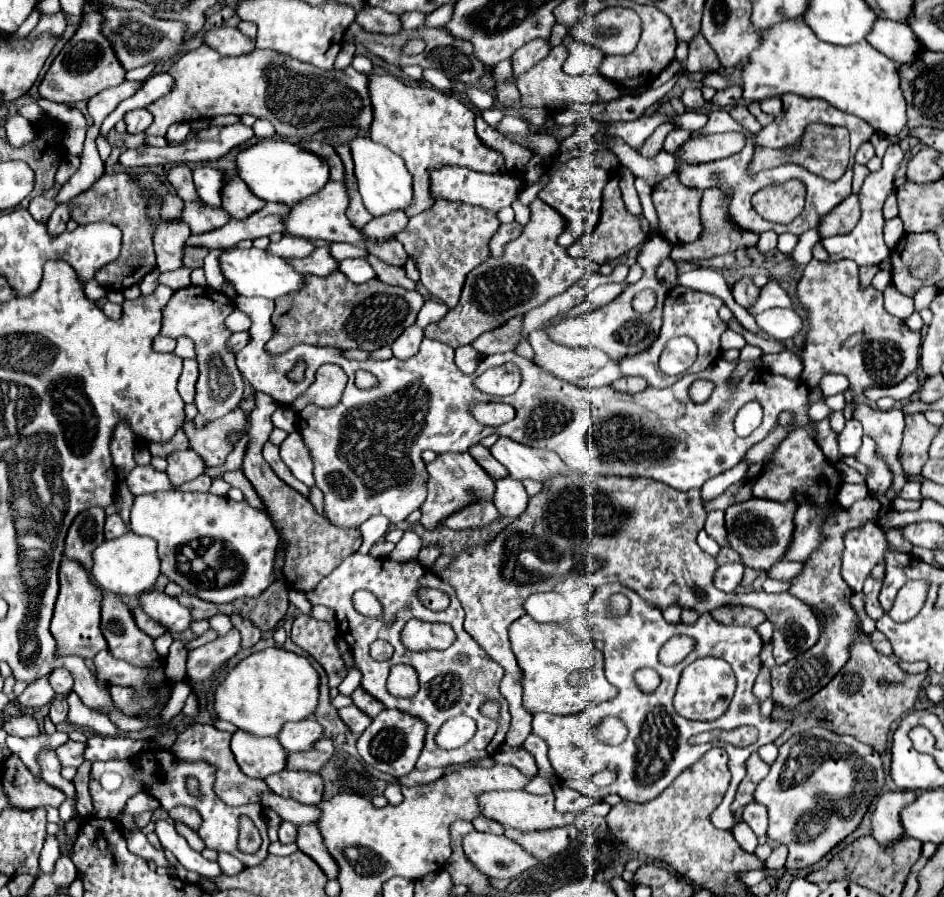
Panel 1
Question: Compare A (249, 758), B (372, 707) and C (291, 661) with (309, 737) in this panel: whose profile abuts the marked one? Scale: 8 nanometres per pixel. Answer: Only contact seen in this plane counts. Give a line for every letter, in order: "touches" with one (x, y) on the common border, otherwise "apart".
A: touches (282, 745)
B: apart
C: touches (292, 721)

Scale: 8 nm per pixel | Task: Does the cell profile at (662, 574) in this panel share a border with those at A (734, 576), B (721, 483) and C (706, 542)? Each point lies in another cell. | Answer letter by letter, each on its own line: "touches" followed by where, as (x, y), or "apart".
A: touches (717, 587)
B: touches (700, 496)
C: touches (701, 547)

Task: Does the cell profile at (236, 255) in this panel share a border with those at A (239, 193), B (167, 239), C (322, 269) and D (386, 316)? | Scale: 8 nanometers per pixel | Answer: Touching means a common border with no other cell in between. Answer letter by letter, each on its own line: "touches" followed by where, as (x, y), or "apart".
A: apart
B: apart
C: touches (296, 269)
D: touches (293, 293)

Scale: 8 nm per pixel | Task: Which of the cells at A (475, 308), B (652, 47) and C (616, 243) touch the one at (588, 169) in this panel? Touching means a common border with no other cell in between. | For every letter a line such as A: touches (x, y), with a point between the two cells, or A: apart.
A: touches (563, 219)
B: apart
C: touches (599, 216)

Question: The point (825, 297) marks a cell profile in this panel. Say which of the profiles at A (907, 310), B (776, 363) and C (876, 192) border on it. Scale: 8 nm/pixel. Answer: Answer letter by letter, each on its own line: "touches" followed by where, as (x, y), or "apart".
A: touches (888, 311)
B: touches (802, 365)
C: touches (842, 259)

